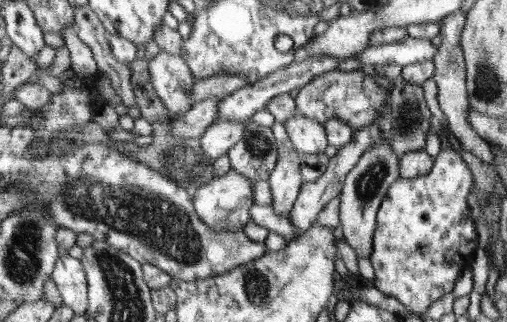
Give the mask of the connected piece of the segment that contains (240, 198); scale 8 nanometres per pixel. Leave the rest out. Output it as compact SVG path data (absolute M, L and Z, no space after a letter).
M231 168L230 172L224 176L218 176L204 183L202 187L196 188L195 209L201 215L204 222L210 224L210 228L216 231L228 230L238 231L244 229L250 222L250 211L255 205L254 187L258 181L252 184L252 180L243 173Z

